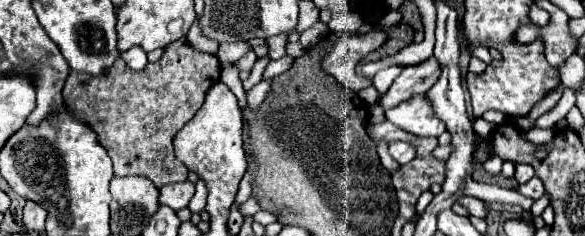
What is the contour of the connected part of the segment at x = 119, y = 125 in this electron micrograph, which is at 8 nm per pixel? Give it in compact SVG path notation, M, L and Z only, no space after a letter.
M178 40L166 48L164 56L158 62L148 64L144 70L128 70L124 60L118 60L114 68L106 70L98 78L96 76L90 78L88 74L82 72L70 72L62 94L70 110L86 124L90 124L98 134L98 142L106 148L108 156L114 162L116 176L144 176L152 180L156 188L162 188L166 184L186 180L188 168L174 156L172 140L184 128L184 124L194 118L194 114L204 102L208 88L218 80L220 80L218 58L194 50L186 40Z

